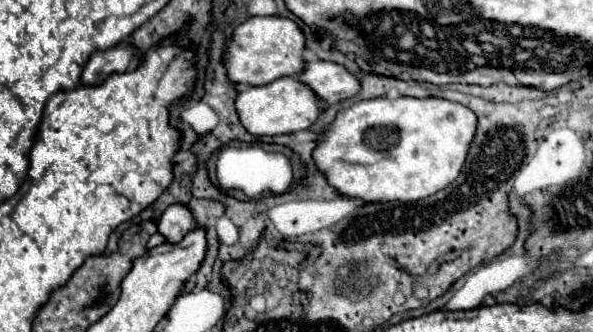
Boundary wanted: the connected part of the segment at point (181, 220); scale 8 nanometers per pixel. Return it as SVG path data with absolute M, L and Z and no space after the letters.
M170 205L158 221L158 233L166 239L166 243L174 245L182 241L186 233L192 231L192 225L192 213L184 205Z

